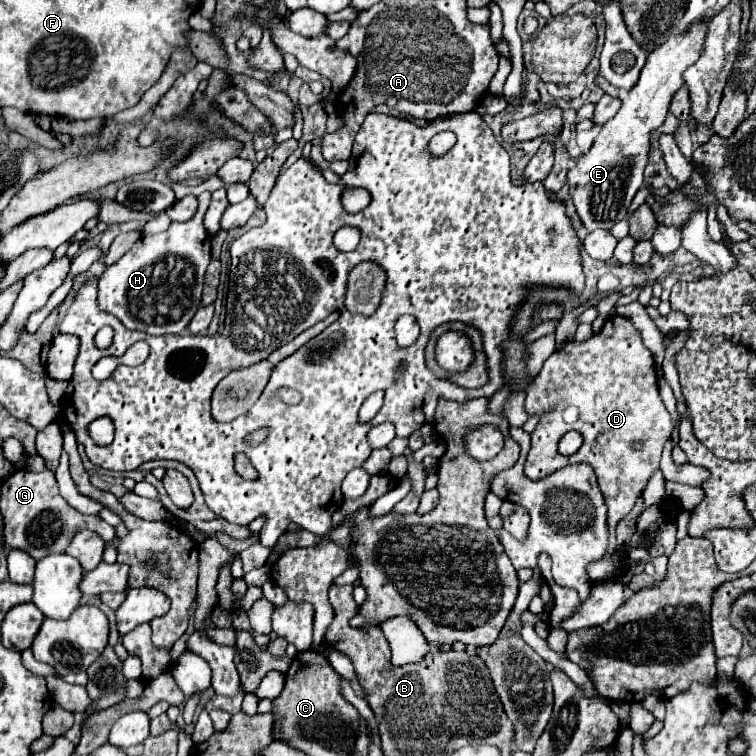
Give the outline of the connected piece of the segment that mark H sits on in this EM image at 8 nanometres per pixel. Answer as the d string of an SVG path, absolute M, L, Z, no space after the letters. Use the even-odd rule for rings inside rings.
M210 192L198 196L198 212L188 222L172 222L168 230L142 236L114 266L108 266L98 280L98 308L114 314L128 330L140 330L152 336L182 334L194 318L204 274L210 264L210 234L204 228L204 214L210 204Z

